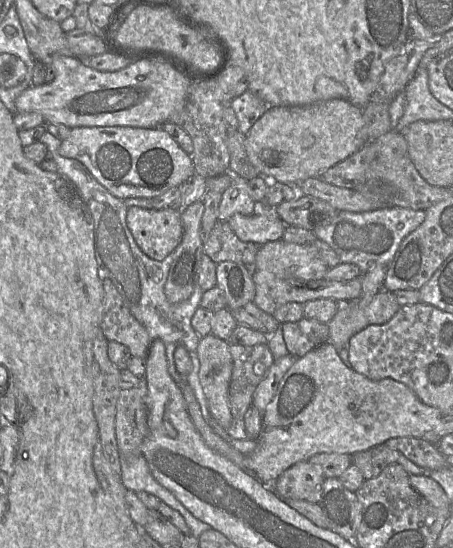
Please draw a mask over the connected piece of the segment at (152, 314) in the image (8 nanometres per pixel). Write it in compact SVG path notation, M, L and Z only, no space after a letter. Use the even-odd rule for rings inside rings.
M45 132L39 142L46 145L51 157L59 167L59 174L67 175L74 182L92 215L94 250L99 278L102 281L110 279L113 282L124 304L137 321L146 328L152 341L155 339L163 341L168 362L168 372L176 382L182 382L183 376L179 375L175 367L174 352L178 345L183 345L189 352L192 369L200 368L197 346L201 337L194 330L191 320L196 309L200 306L203 292L217 284L217 264L203 253L198 271L198 284L195 286L191 296L177 304L169 303L164 293L164 285L170 267L175 260L175 252L171 252L162 261L153 260L144 254L126 224L127 207L123 200L110 194L81 162L61 156L59 154L61 140L49 132Z

